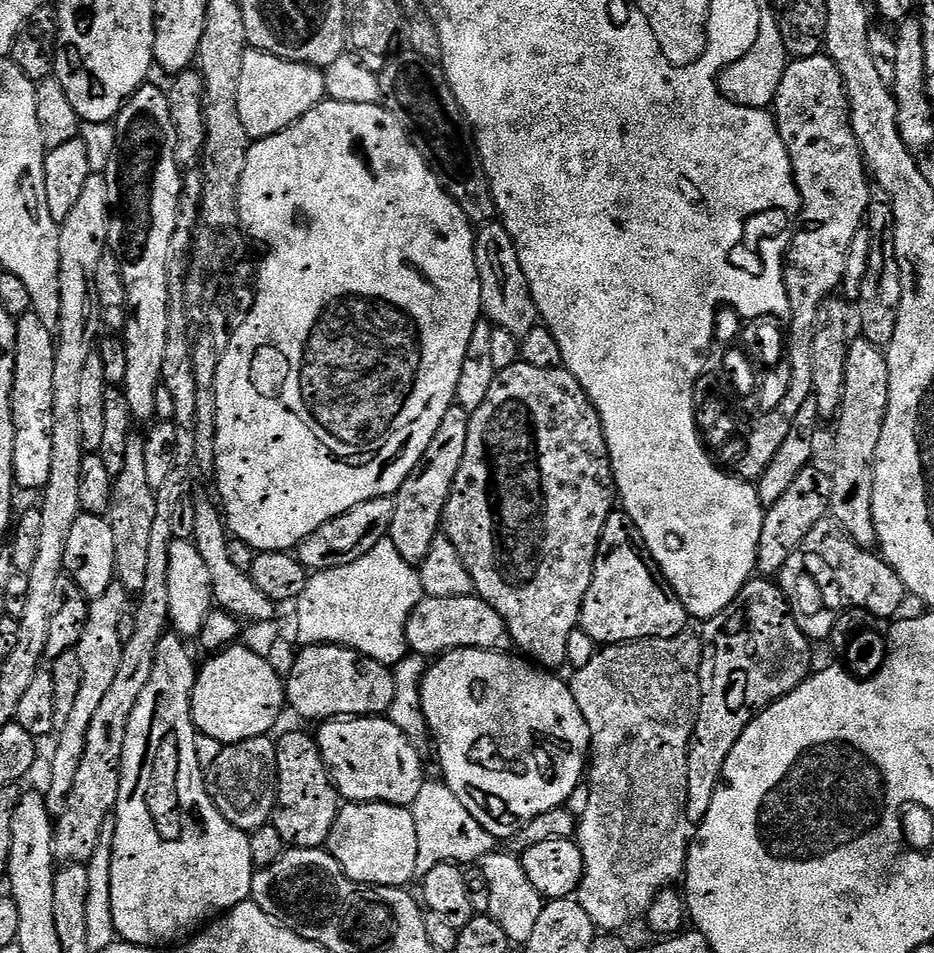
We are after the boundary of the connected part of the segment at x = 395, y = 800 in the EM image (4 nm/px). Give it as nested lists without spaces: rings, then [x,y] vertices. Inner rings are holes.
[[[353,716],[326,720],[317,728],[320,729],[314,732],[316,744],[332,775],[332,781],[345,801],[354,804],[393,804],[399,808],[408,808],[414,798],[418,798],[418,790],[422,790],[426,783],[424,764],[416,753],[417,745],[409,741],[392,720],[384,716]]]

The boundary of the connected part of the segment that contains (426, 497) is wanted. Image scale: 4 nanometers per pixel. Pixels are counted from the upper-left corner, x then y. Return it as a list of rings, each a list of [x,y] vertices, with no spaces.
[[[457,404],[446,412],[442,423],[430,438],[430,446],[426,446],[426,454],[418,462],[418,466],[406,478],[406,482],[396,491],[394,506],[394,522],[390,522],[387,539],[394,542],[394,547],[406,562],[419,566],[430,554],[430,546],[436,537],[441,535],[444,507],[450,498],[450,490],[454,478],[458,474],[458,466],[462,466],[462,454],[466,454],[466,437],[469,433],[471,415]]]

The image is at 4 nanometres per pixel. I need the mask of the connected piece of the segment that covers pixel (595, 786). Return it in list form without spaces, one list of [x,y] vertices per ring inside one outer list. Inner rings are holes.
[[[699,635],[675,636],[674,638],[654,638],[653,640],[631,640],[628,644],[610,644],[601,647],[586,666],[575,669],[571,673],[570,687],[574,694],[574,702],[578,702],[578,710],[582,710],[582,718],[588,723],[588,733],[592,739],[590,745],[590,763],[586,768],[586,783],[590,790],[590,806],[586,814],[578,817],[575,841],[582,850],[584,859],[584,877],[578,889],[578,899],[582,910],[590,914],[597,929],[608,934],[616,934],[627,924],[636,919],[647,917],[648,907],[654,898],[665,888],[671,888],[683,877],[684,868],[688,865],[688,846],[694,836],[694,826],[686,814],[688,793],[688,744],[692,741],[692,731],[696,728],[696,716],[700,713],[700,663],[704,661],[704,645]],[[643,788],[660,788],[657,792],[640,792]]]

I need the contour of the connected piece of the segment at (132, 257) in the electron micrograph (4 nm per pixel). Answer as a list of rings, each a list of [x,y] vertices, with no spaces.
[[[152,82],[141,84],[140,89],[124,101],[114,123],[118,156],[124,161],[116,173],[111,173],[108,182],[112,203],[108,247],[122,266],[128,299],[128,323],[122,333],[126,360],[122,391],[133,421],[151,421],[156,415],[155,394],[162,386],[160,375],[170,330],[168,263],[174,259],[172,239],[184,176],[176,161],[176,126],[163,87],[155,88]]]

